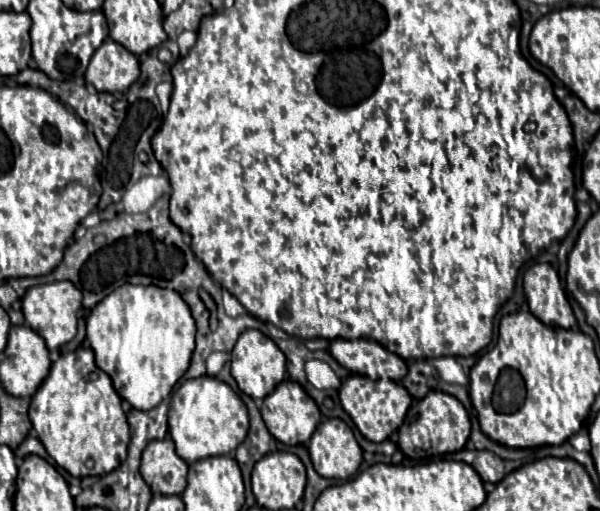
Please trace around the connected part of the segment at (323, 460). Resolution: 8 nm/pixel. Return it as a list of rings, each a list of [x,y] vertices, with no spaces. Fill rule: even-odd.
[[[330,418],[318,424],[308,450],[314,470],[324,478],[346,480],[356,474],[362,462],[362,448],[340,418]]]

